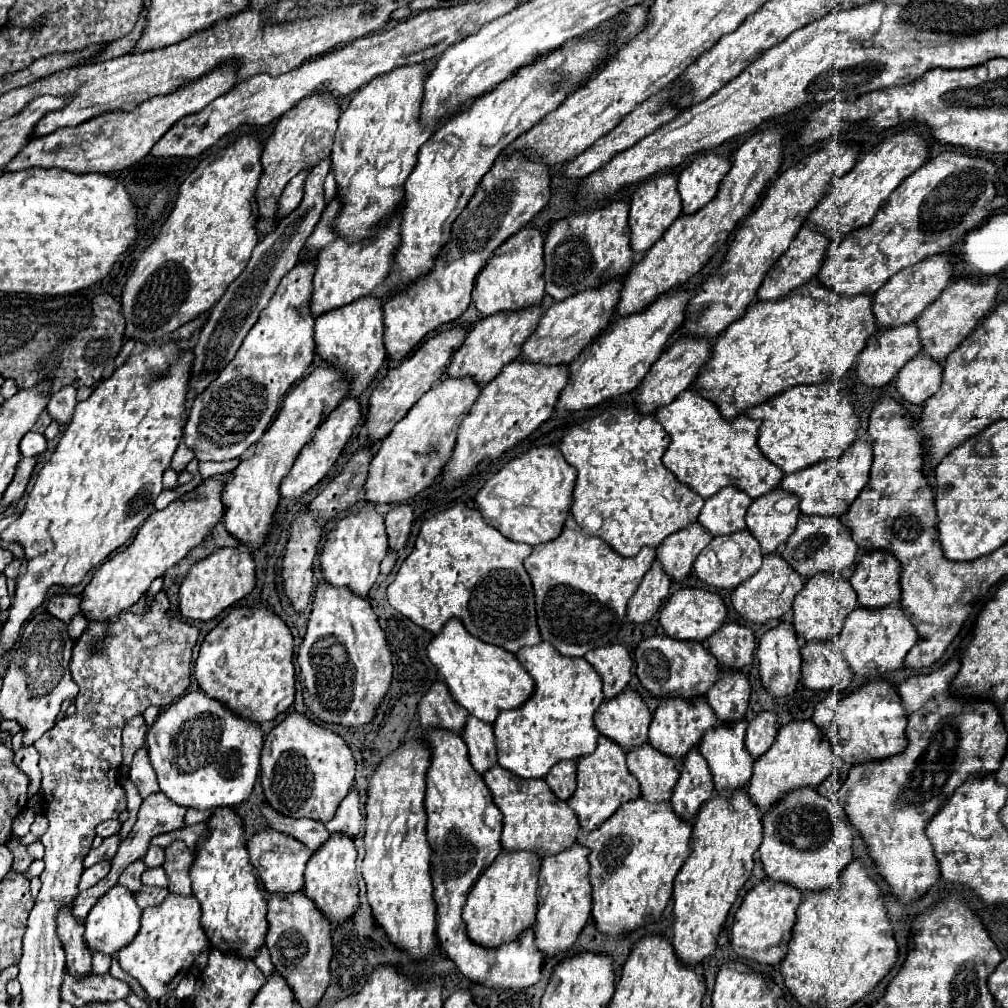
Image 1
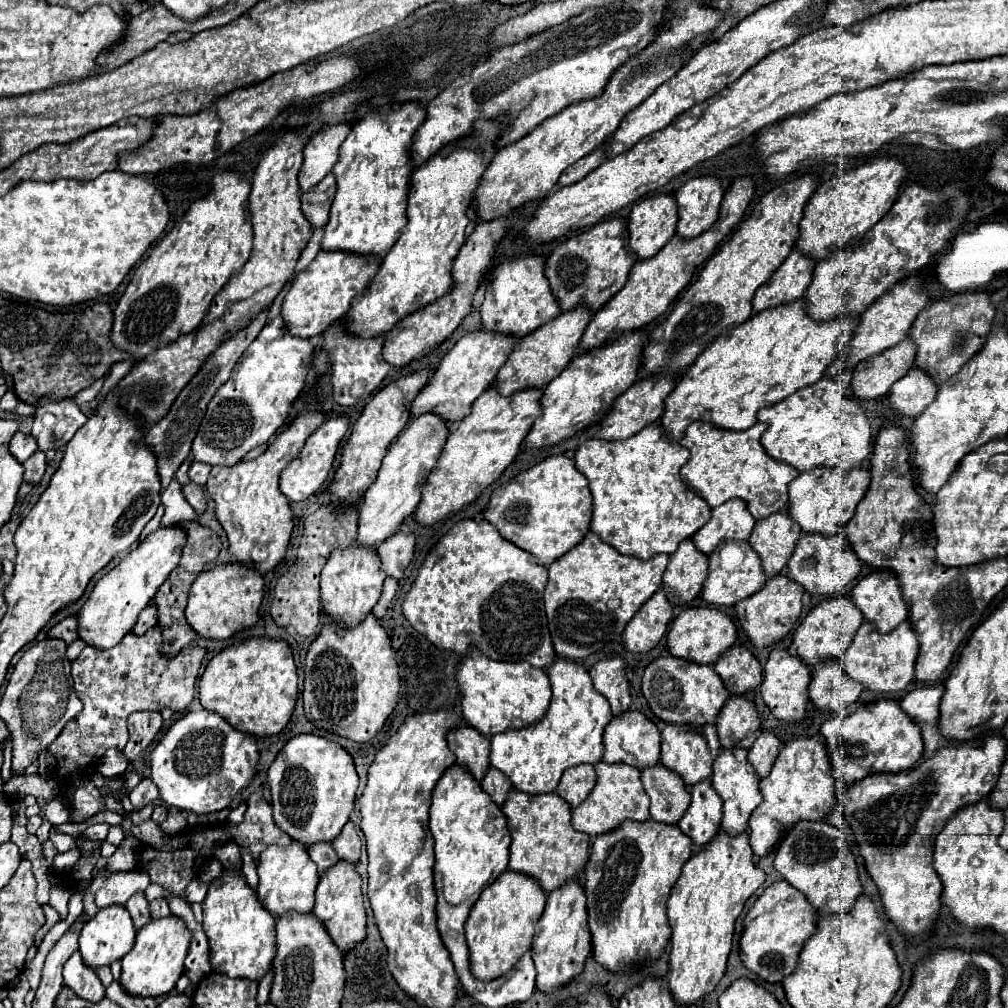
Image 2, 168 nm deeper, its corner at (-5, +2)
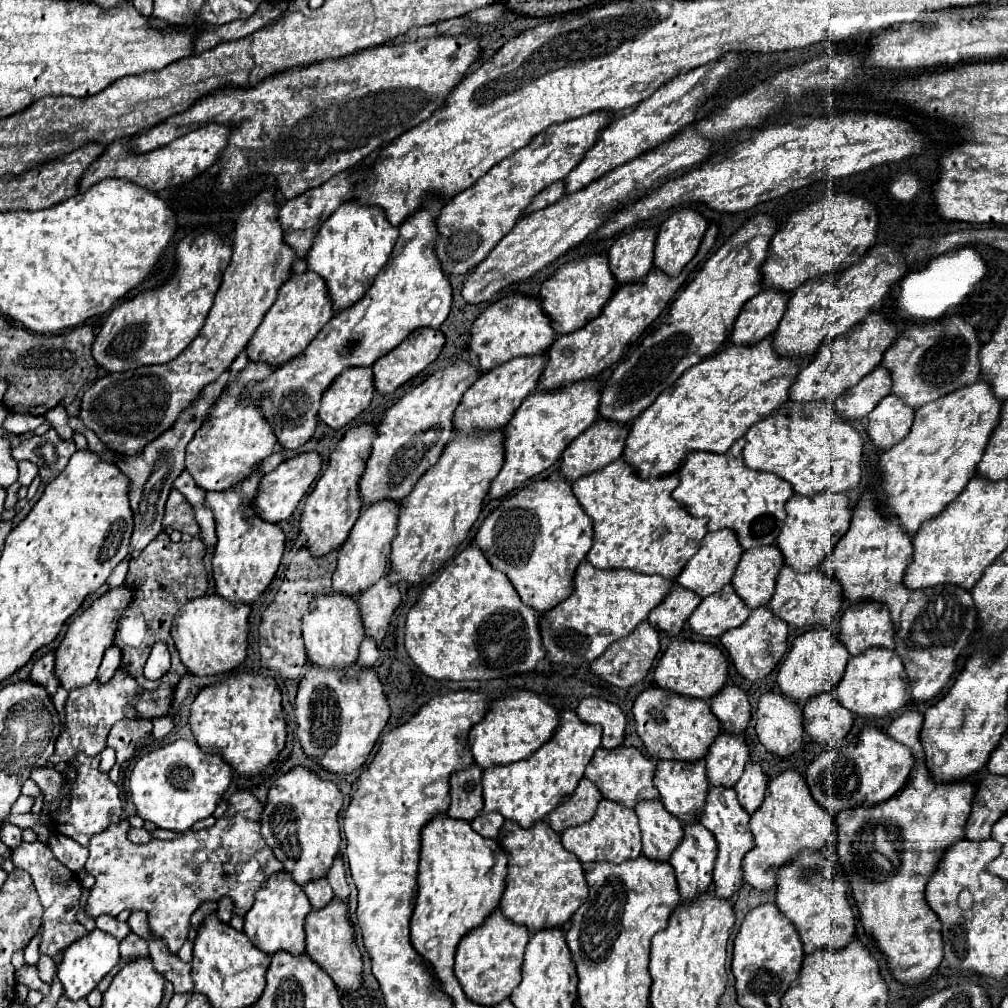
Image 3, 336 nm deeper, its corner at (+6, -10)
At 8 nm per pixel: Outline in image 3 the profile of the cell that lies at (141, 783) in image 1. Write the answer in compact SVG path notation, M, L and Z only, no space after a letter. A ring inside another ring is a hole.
M235 791L227 799L227 811L221 819L215 821L213 827L203 831L185 831L181 837L174 840L152 839L145 845L133 845L127 839L129 821L121 821L119 825L113 825L103 833L93 835L89 843L89 859L85 863L85 871L95 877L95 885L85 901L85 915L97 919L101 915L115 917L125 909L145 911L151 935L161 939L173 955L177 955L181 945L187 941L189 919L193 911L205 901L219 901L221 897L229 897L233 901L233 915L245 917L245 913L253 905L257 889L263 887L265 879L281 871L281 863L275 859L273 851L261 837L261 813L263 805L253 793Z

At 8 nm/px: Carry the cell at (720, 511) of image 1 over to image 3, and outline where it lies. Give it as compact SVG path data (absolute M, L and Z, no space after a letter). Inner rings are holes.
M721 529L715 533L707 533L705 539L701 541L699 551L693 555L693 559L689 559L689 563L677 577L677 583L681 587L697 593L701 599L705 599L707 595L713 595L713 593L721 591L721 587L731 583L731 577L735 573L735 567L737 567L741 555L743 555L743 547L737 543L737 537L733 531Z

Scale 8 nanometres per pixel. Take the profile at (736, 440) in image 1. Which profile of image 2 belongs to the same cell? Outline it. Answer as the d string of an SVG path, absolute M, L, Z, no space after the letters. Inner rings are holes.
M692 421L680 441L690 451L688 463L680 469L684 485L706 499L710 507L718 507L728 499L740 497L748 503L754 519L762 519L784 509L788 505L786 487L800 473L794 467L772 459L764 451L760 437L766 427L766 423L756 423L748 431L728 431L718 429L708 421Z

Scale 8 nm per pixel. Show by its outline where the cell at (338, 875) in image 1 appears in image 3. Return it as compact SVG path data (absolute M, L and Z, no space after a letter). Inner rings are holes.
M333 899L329 907L323 907L321 911L311 911L305 923L305 933L307 933L307 955L333 979L333 983L341 993L355 991L363 979L363 961L355 945L347 903Z

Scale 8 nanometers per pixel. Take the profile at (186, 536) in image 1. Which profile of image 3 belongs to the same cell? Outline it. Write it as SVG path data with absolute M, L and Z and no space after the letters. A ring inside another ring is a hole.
M125 585L111 589L105 595L101 595L99 599L95 599L85 613L81 613L79 617L73 619L73 623L69 625L69 629L65 633L65 639L61 641L61 645L55 651L55 675L63 689L69 691L75 687L85 687L95 679L103 653L111 647L119 617L131 603L131 597L133 597L133 591L129 591L129 587L125 587Z

